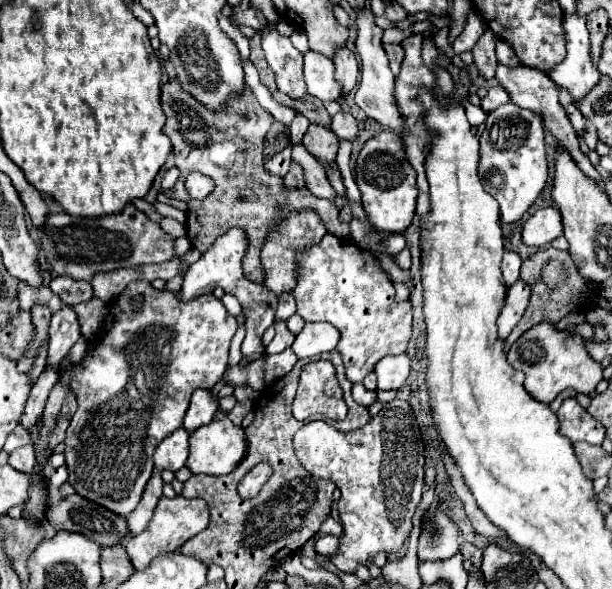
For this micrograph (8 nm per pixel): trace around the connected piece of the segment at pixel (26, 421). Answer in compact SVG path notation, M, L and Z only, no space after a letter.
M48 366L48 368L38 376L38 380L36 380L36 384L34 384L34 388L32 388L32 392L30 392L30 396L28 396L24 414L22 414L22 418L20 418L20 424L22 424L26 430L30 430L30 428L36 424L36 420L38 420L40 412L44 410L44 404L46 404L46 400L48 400L50 390L52 390L54 384L56 384L56 380L58 380L58 366Z

